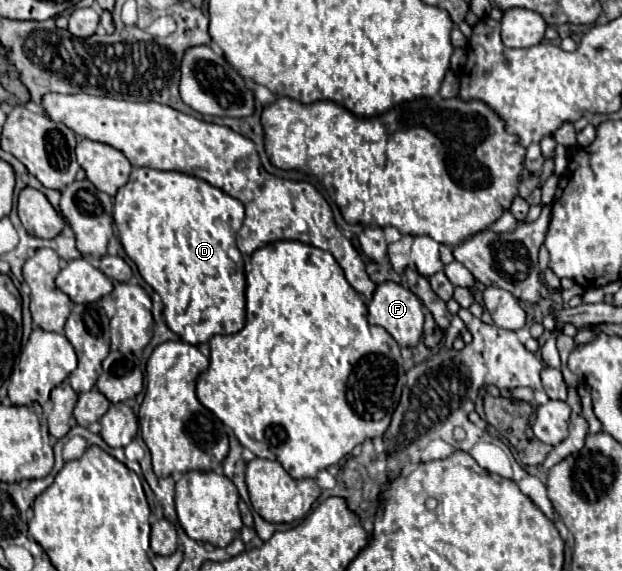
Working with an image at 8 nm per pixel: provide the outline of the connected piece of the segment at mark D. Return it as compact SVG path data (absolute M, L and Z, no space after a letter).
M134 168L130 174L130 180L126 186L122 186L116 194L116 202L114 202L114 222L116 228L120 232L120 242L124 246L124 252L128 254L130 260L134 260L134 264L138 266L140 276L160 294L162 302L164 302L164 316L166 316L166 324L172 332L176 332L184 342L188 344L204 344L208 342L212 336L216 334L236 334L244 328L246 322L246 298L244 298L244 290L246 290L246 274L244 274L244 260L240 250L236 248L236 234L244 222L244 206L228 196L226 192L222 192L220 188L208 184L206 180L182 174L182 172L162 172L162 170L154 170L154 168Z

